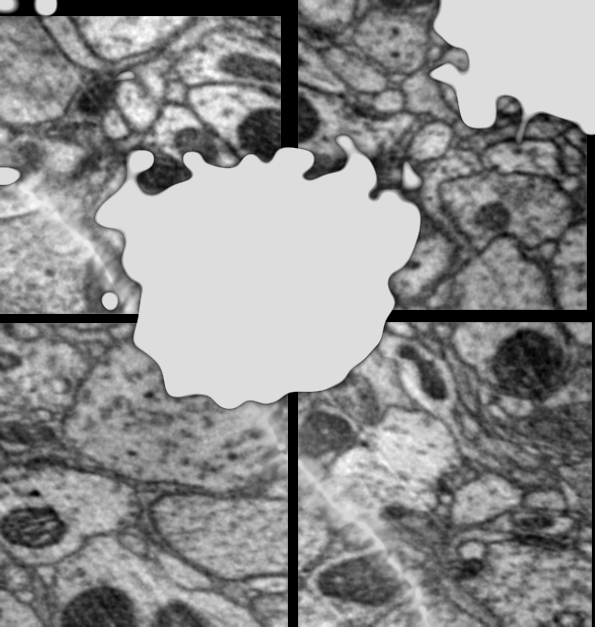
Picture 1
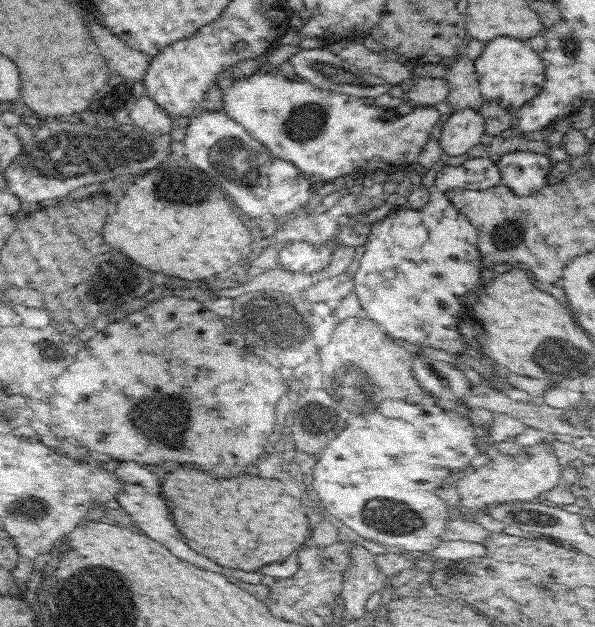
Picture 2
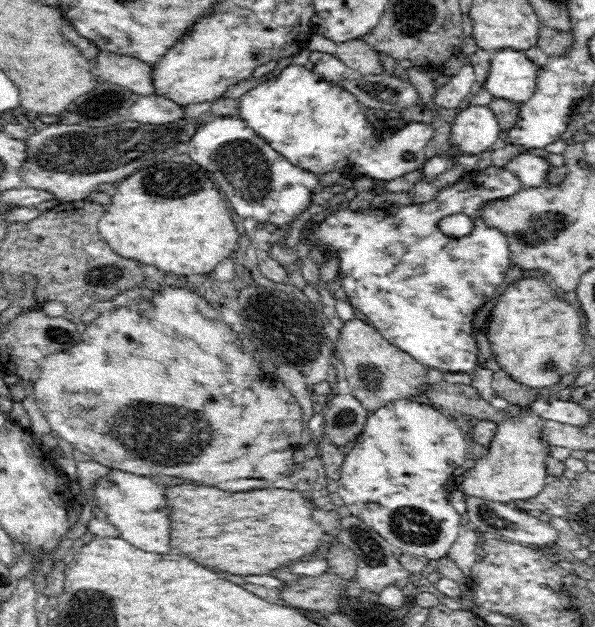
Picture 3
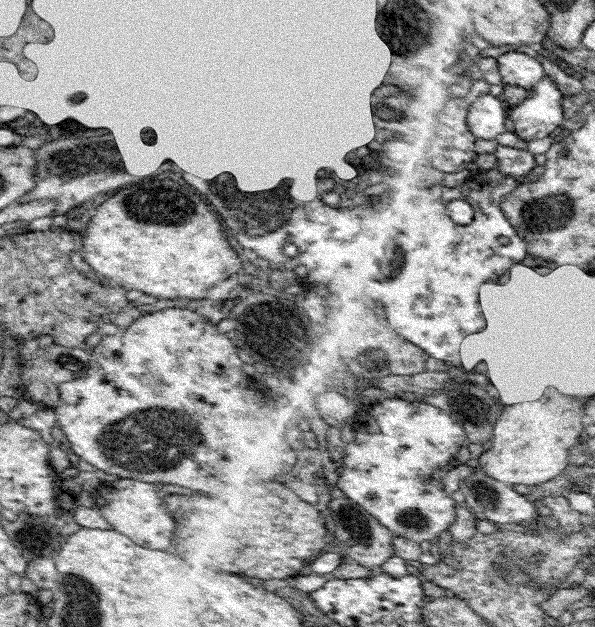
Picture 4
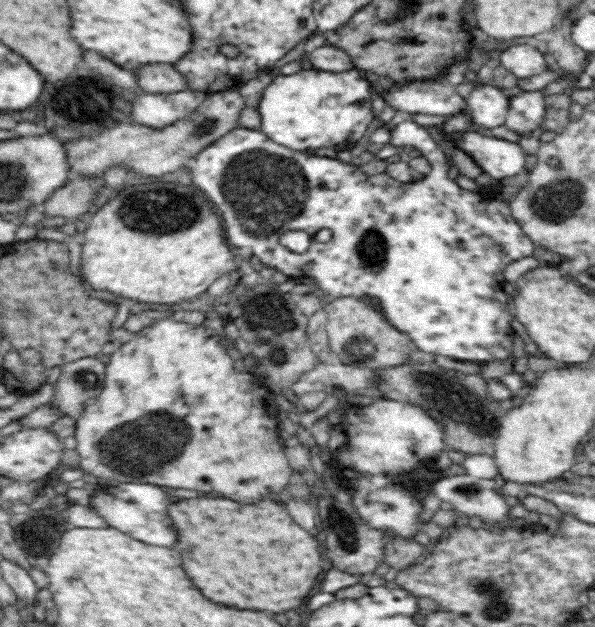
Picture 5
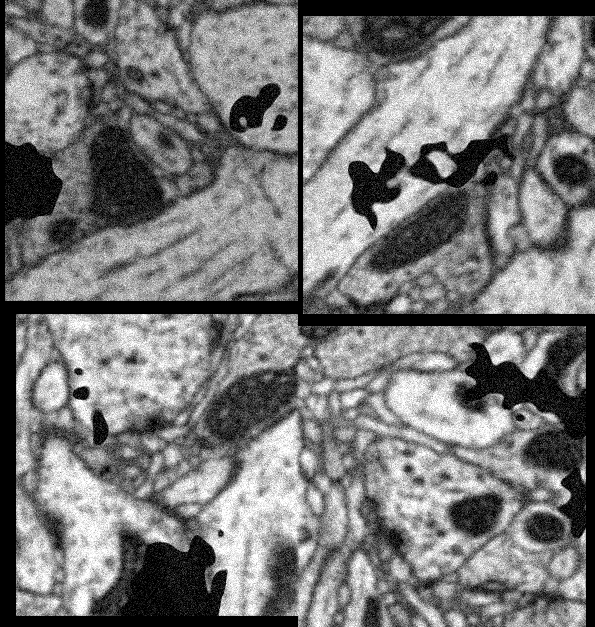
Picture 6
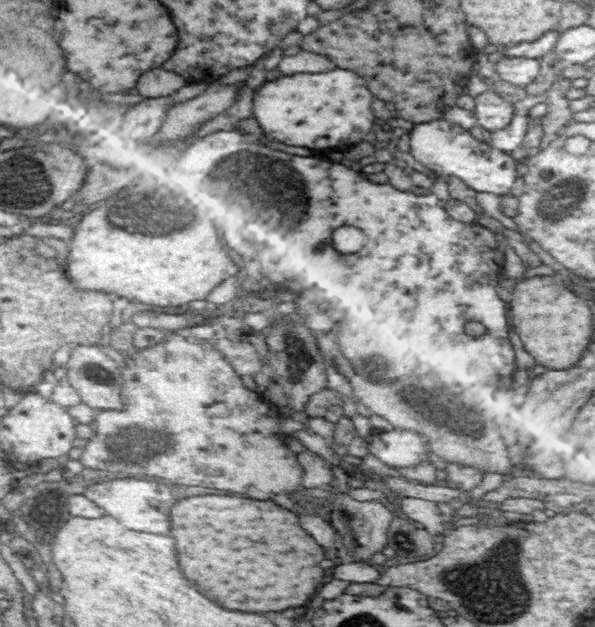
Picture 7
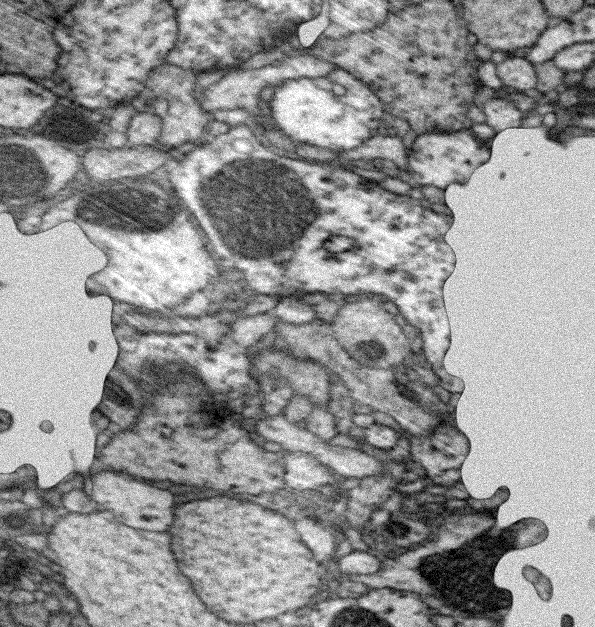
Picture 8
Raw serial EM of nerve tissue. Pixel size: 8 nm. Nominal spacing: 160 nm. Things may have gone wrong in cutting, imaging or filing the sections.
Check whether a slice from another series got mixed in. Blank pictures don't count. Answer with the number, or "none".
6

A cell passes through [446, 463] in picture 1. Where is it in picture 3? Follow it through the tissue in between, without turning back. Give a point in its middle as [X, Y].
[399, 475]

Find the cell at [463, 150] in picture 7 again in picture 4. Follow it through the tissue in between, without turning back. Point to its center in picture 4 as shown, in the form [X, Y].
[511, 163]

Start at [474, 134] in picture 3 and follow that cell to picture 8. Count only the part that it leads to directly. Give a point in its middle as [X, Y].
[502, 116]

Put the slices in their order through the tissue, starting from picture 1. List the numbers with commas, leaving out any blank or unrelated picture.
1, 2, 3, 4, 5, 7, 8

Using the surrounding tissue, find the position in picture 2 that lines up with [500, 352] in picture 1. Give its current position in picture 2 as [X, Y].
[523, 348]

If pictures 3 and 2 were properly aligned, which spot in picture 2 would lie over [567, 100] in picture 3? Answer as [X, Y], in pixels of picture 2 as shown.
[568, 93]

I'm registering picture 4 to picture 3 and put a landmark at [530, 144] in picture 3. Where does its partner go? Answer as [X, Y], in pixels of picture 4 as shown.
[527, 138]

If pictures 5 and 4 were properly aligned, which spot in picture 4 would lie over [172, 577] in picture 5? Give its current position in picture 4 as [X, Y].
[163, 573]

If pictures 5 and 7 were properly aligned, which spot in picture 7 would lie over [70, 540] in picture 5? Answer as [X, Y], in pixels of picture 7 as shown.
[78, 533]

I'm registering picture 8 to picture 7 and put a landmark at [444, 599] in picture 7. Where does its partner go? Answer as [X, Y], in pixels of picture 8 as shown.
[434, 593]

